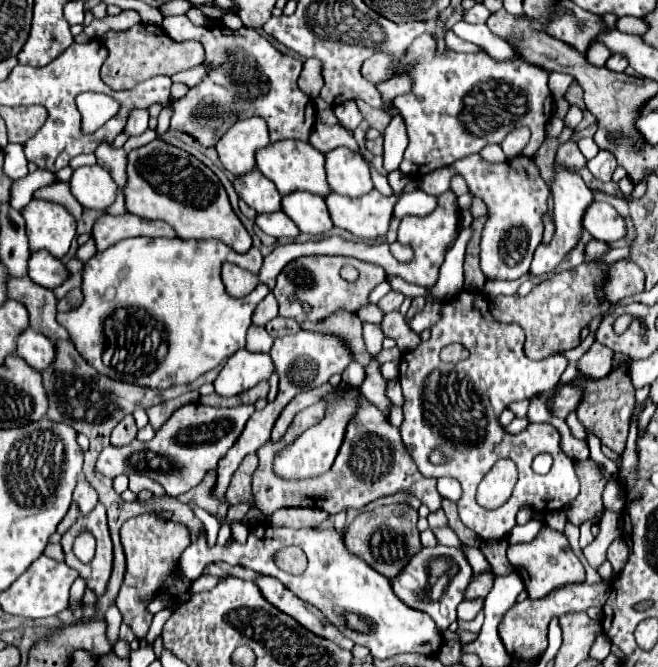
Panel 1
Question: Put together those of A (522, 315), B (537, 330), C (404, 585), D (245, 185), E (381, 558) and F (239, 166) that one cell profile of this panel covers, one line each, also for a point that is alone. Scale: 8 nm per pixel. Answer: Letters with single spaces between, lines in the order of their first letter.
A B
C
D
E
F

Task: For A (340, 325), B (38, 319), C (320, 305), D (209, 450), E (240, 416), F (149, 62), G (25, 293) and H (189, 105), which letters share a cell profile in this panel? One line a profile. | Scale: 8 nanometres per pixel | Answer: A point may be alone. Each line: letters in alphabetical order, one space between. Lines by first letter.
A
B G
C
D E
F
H

